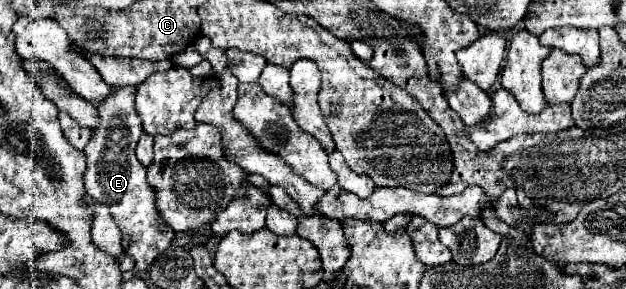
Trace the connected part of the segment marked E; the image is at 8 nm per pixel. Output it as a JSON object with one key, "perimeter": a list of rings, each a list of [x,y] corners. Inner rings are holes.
{"perimeter":[[[117,87],[109,99],[93,105],[101,123],[93,129],[93,139],[85,147],[87,155],[87,171],[85,171],[85,189],[99,203],[107,205],[117,227],[123,233],[123,249],[127,255],[135,259],[135,267],[145,271],[157,255],[161,255],[171,241],[175,239],[175,231],[167,229],[155,209],[155,193],[151,191],[145,167],[135,157],[135,147],[139,137],[143,135],[141,119],[135,111],[135,87]]]}

